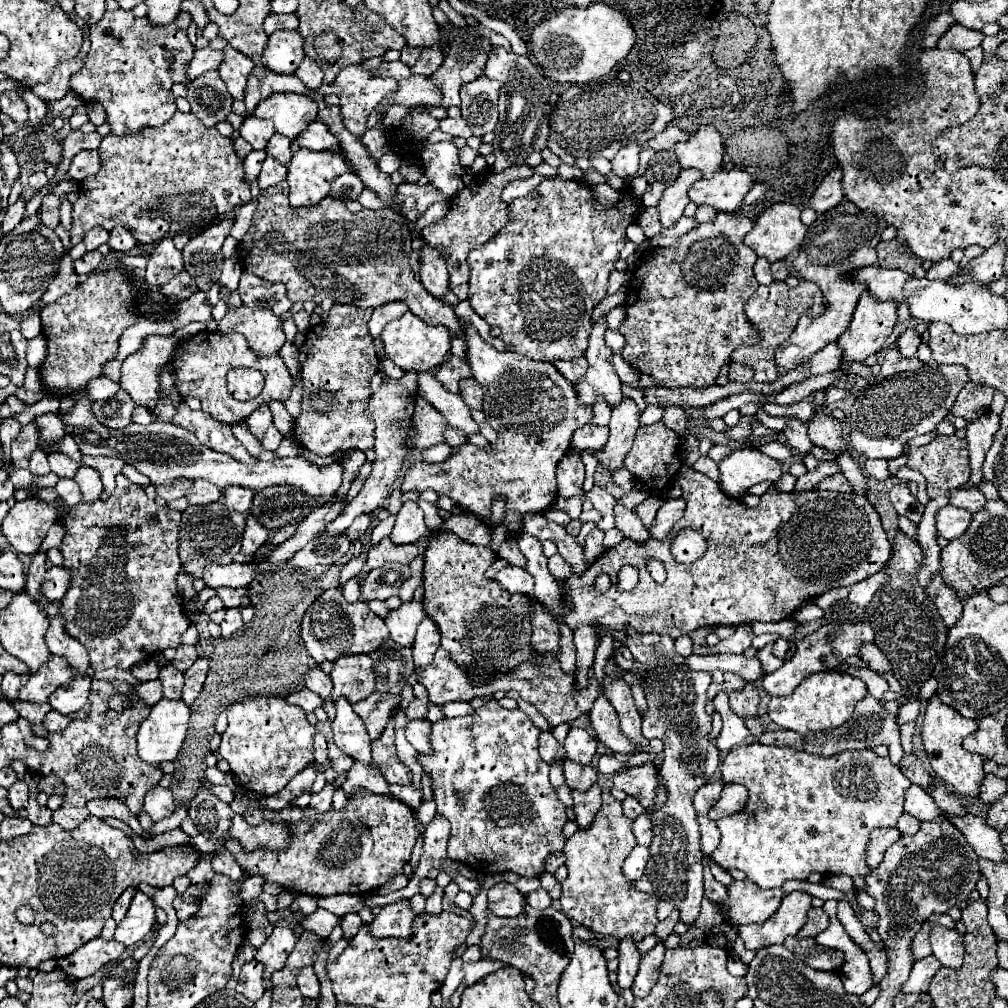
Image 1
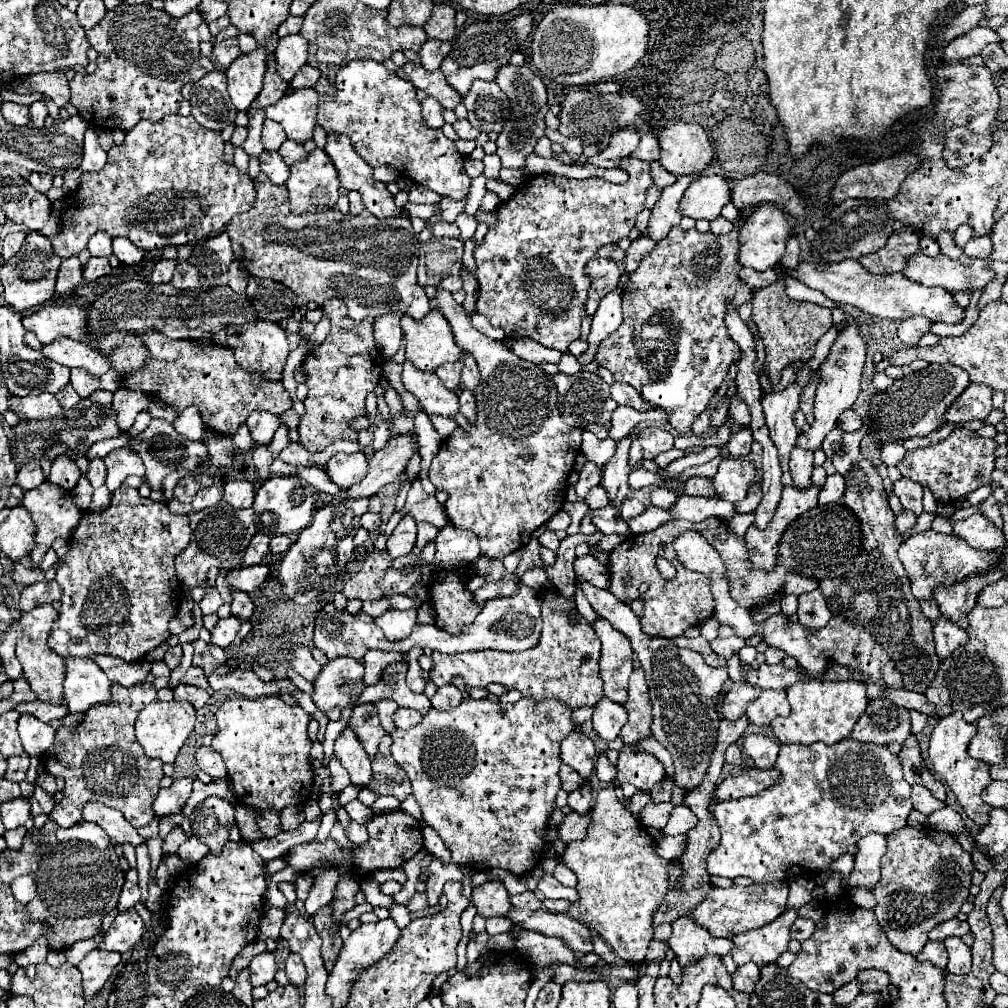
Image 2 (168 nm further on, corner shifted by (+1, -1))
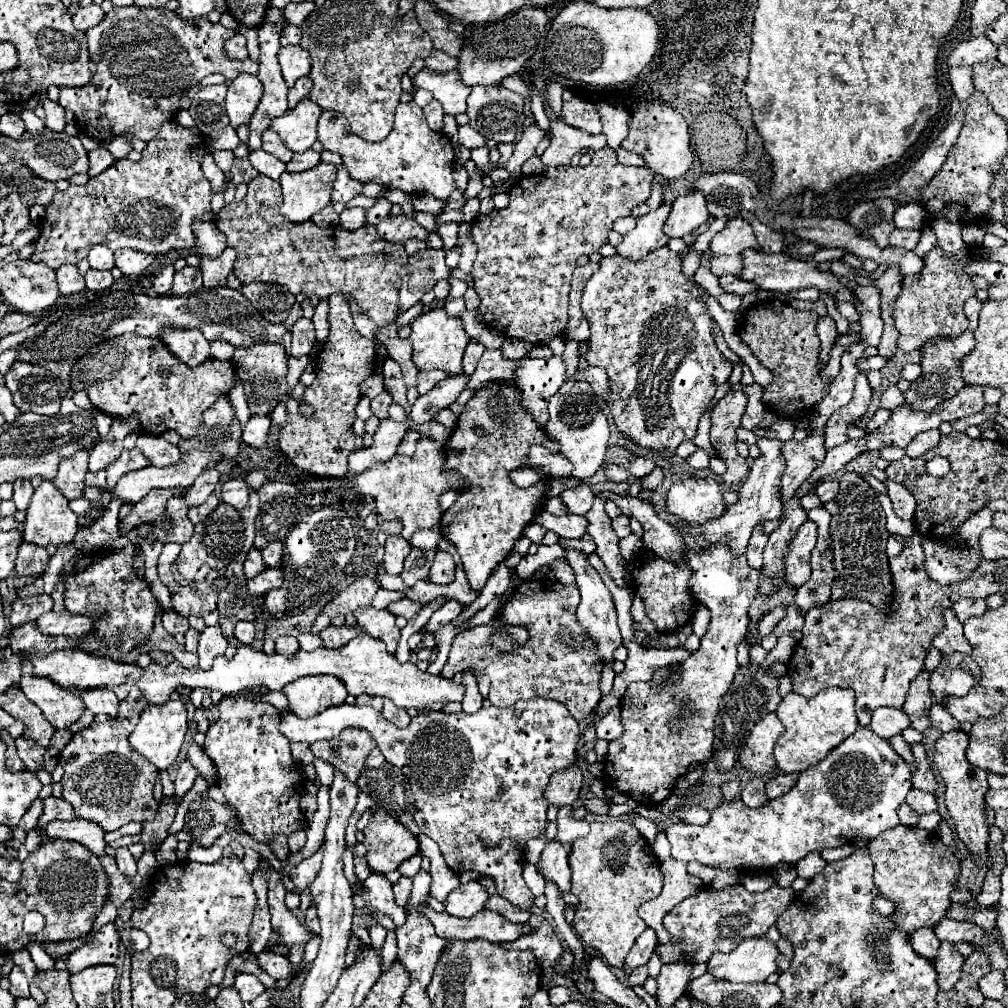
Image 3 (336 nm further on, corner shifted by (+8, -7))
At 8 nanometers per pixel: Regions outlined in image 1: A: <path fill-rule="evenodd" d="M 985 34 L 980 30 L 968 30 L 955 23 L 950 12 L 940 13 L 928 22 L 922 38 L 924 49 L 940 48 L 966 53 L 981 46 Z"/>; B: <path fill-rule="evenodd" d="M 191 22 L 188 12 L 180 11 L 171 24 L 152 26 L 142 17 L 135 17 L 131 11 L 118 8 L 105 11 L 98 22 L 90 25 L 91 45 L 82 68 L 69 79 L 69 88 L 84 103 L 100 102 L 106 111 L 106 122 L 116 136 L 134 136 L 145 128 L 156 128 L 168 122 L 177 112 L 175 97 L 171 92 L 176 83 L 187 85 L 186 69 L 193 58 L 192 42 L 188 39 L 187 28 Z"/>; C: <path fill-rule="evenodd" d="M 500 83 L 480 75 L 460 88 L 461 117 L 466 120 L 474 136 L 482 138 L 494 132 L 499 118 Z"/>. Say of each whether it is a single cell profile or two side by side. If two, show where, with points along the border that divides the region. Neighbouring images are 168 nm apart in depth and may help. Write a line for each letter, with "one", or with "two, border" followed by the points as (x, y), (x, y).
A: two, border (955, 23), (938, 38), (937, 46)
B: one
C: one

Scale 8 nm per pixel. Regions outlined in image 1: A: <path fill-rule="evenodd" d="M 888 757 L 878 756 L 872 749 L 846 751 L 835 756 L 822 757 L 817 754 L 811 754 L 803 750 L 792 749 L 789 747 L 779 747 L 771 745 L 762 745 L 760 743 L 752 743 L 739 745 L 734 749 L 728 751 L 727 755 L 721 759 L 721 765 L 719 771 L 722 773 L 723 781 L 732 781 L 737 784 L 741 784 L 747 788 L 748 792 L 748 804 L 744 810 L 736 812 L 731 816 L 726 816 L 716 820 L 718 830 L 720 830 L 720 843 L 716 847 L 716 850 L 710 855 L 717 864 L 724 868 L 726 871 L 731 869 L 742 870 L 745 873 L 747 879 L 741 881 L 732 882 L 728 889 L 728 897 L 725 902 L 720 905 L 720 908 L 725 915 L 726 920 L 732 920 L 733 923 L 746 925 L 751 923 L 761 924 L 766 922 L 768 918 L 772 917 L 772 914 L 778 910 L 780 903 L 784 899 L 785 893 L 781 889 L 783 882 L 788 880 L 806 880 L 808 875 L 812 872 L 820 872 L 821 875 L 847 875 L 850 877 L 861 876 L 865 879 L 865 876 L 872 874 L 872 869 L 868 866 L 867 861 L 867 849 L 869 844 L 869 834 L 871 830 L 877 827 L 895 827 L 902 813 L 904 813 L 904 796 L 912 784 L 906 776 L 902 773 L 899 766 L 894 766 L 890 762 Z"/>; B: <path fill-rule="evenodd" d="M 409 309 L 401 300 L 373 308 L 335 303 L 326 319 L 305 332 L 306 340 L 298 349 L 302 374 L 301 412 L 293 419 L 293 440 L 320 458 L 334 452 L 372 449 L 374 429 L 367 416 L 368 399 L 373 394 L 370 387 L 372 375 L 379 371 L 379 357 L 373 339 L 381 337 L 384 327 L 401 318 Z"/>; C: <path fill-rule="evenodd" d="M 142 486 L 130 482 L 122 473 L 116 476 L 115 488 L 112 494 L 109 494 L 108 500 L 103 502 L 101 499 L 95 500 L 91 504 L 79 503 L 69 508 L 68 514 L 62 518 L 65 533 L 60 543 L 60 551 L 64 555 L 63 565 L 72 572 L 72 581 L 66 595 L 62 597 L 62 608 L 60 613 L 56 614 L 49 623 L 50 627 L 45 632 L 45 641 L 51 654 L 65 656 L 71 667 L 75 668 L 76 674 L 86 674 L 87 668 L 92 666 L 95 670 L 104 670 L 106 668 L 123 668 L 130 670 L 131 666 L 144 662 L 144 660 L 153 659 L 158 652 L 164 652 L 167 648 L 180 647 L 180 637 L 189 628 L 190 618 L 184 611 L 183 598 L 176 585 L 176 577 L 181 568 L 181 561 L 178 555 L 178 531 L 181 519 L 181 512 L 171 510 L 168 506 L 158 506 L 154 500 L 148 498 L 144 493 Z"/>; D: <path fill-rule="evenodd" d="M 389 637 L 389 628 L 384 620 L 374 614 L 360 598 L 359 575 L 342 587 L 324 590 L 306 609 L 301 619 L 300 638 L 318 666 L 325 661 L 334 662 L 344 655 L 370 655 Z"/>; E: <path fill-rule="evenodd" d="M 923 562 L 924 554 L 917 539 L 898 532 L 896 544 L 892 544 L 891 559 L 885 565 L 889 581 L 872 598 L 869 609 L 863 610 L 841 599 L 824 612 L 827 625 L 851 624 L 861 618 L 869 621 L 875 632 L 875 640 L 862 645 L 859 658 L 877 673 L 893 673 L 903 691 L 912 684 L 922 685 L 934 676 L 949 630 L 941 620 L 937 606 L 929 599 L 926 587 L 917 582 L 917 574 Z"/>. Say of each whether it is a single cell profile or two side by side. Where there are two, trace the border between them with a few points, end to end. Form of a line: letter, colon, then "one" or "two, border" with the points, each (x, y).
A: two, border (747, 879), (749, 878), (763, 888), (780, 887)
B: two, border (373, 309), (367, 324), (369, 334), (373, 338)
C: two, border (60, 612), (64, 619), (65, 630), (86, 648), (91, 665)
D: two, border (341, 587), (343, 597), (349, 602), (359, 599)
E: two, border (874, 642), (889, 662), (893, 672)

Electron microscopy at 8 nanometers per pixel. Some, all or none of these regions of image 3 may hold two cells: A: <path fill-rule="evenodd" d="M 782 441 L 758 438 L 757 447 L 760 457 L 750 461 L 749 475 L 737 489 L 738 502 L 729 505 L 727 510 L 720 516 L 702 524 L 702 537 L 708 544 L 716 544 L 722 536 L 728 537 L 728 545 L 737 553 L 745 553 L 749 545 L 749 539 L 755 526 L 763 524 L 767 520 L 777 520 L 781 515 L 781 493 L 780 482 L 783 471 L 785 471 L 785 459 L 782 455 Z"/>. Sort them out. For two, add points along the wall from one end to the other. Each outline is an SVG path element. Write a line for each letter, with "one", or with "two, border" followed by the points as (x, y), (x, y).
A: one

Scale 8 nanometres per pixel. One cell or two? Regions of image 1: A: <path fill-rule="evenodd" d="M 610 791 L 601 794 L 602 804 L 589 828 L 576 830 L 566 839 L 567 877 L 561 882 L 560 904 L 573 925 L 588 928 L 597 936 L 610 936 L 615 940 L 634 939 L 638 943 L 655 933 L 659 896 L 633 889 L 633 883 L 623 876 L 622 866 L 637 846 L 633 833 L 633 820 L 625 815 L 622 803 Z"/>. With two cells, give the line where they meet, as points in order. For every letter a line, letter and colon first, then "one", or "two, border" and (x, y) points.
A: one

